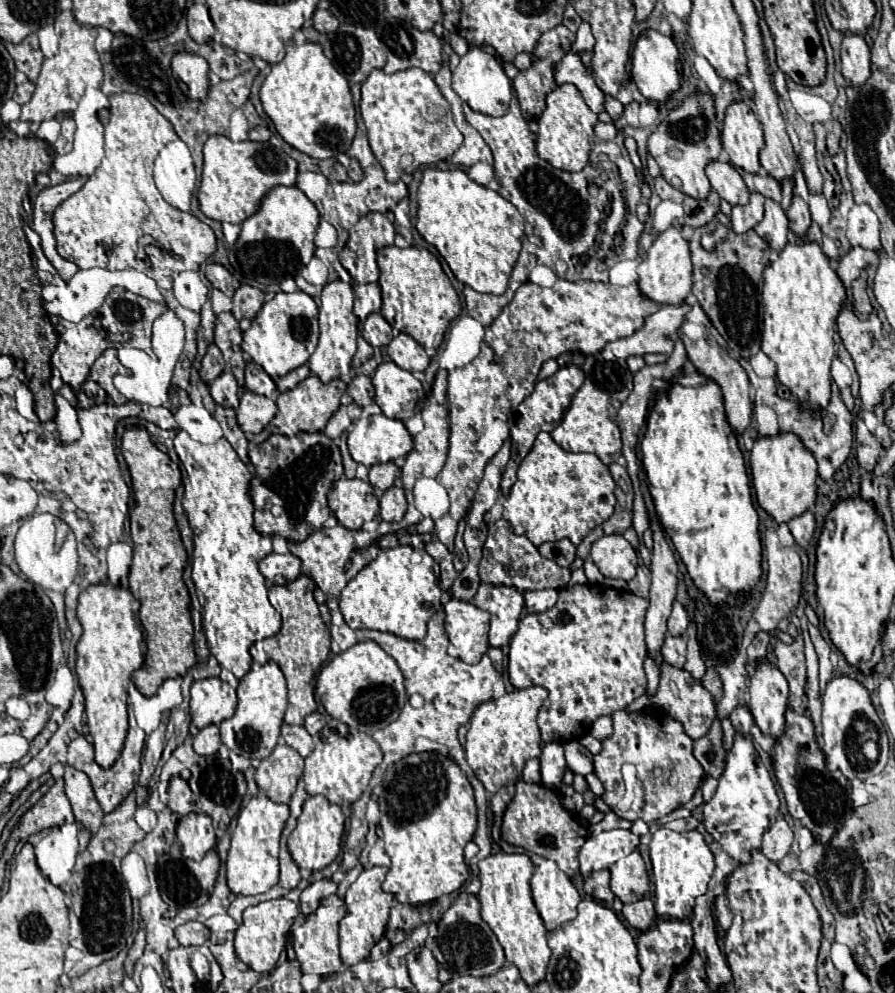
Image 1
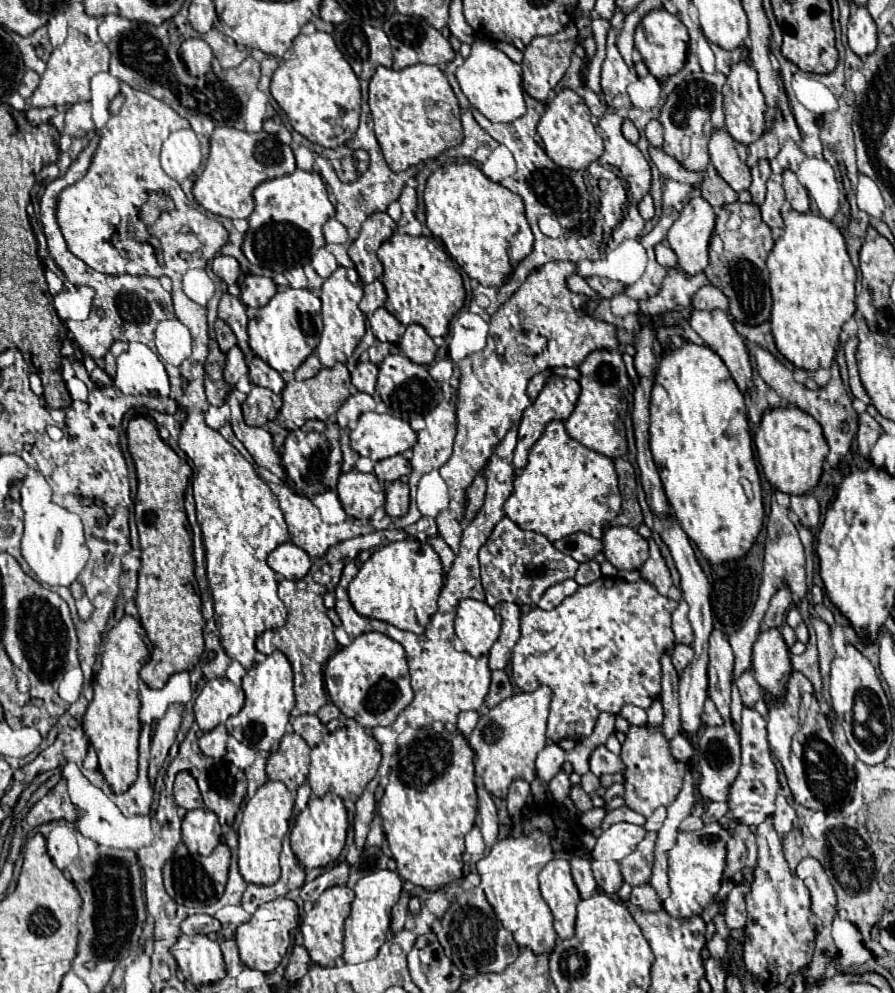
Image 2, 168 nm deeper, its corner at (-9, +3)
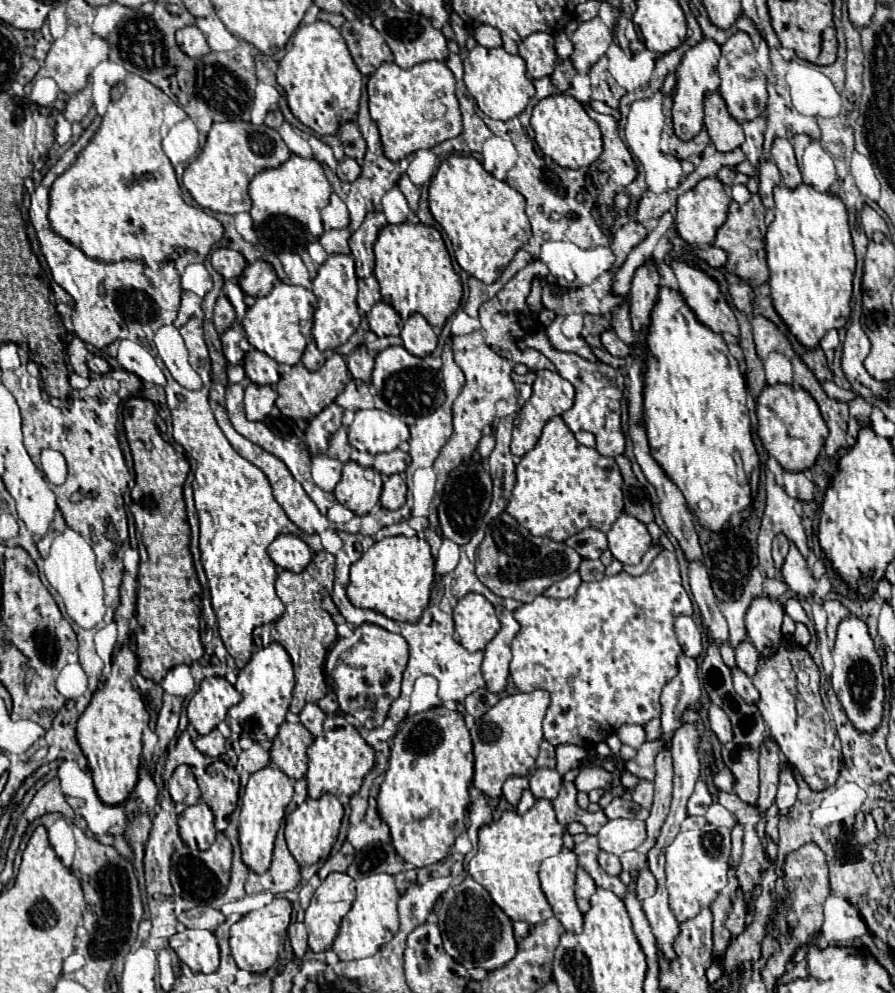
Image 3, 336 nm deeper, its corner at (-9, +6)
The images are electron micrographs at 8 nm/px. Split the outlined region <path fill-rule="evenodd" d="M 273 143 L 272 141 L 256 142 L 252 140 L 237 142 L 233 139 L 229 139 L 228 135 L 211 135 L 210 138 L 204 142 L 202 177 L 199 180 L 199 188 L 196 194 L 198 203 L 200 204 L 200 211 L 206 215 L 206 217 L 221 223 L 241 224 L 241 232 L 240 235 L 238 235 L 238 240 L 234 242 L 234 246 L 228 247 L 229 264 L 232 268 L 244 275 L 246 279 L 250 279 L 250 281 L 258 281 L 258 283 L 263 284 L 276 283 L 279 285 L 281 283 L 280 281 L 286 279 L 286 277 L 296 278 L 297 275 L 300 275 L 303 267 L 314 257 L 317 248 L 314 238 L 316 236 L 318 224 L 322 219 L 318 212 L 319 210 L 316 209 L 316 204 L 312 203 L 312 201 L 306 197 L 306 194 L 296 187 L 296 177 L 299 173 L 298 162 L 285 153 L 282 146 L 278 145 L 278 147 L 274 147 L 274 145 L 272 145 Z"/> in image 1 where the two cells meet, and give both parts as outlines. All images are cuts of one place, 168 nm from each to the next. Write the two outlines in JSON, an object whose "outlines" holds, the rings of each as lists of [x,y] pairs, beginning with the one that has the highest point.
{"outlines":[[[[211,135],[204,142],[202,177],[199,180],[196,194],[200,211],[206,217],[221,223],[241,224],[255,211],[258,211],[260,201],[264,199],[264,195],[270,189],[276,185],[296,186],[296,177],[299,173],[298,162],[285,153],[282,146],[274,147],[273,143],[272,141],[256,142],[252,140],[237,142],[229,139],[228,135]]],[[[276,185],[260,201],[258,211],[241,223],[241,232],[234,246],[228,247],[229,264],[250,281],[280,284],[286,277],[300,275],[314,257],[314,242],[321,215],[306,194],[295,185]]]]}

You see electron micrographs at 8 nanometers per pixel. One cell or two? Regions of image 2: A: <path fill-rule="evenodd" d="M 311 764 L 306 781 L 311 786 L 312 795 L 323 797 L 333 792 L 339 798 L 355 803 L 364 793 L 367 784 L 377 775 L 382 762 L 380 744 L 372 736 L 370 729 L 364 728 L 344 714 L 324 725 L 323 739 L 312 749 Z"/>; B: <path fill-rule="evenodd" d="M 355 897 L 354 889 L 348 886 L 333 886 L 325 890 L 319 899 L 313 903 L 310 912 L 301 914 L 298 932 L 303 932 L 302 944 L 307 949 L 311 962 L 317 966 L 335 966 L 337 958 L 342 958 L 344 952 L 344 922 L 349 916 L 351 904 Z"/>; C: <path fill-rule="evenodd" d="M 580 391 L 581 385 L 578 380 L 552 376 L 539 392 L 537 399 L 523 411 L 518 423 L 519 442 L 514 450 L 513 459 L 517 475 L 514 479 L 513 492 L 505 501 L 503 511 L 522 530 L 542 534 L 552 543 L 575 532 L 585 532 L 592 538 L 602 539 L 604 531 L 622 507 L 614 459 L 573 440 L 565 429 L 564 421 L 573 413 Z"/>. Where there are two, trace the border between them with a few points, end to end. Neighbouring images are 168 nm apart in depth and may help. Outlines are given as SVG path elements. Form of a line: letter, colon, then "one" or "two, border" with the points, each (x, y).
A: one
B: one
C: two, border (563, 422), (555, 419), (544, 428), (528, 453), (526, 464), (517, 474)

